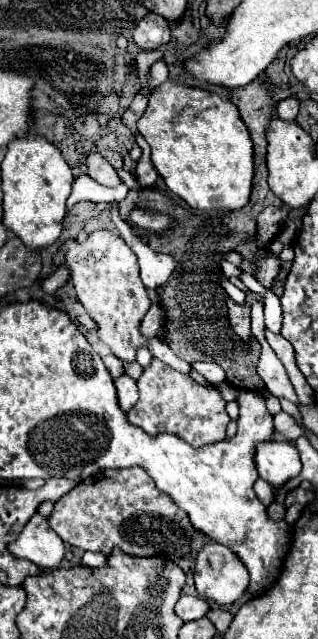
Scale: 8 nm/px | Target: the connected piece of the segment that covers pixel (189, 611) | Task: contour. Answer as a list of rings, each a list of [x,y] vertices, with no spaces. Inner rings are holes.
[[[182,594],[180,600],[176,602],[176,614],[178,614],[184,622],[204,618],[208,610],[210,610],[208,602],[202,600],[202,598],[198,598],[198,596],[186,596],[186,594]]]

